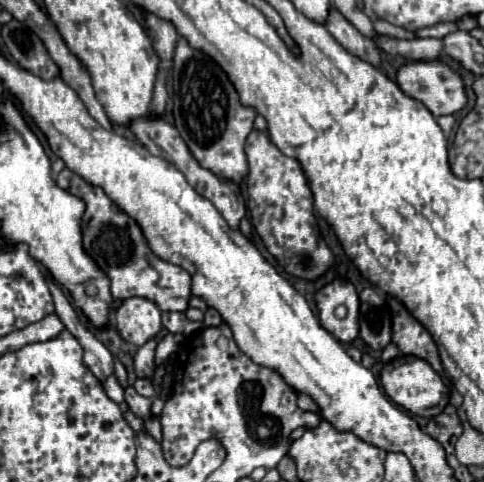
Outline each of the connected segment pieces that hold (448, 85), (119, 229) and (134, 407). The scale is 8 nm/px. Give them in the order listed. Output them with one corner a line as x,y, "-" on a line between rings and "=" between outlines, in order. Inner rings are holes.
411,60
403,64
397,70
397,84
407,96
423,102
435,118
443,114
455,114
467,106
467,92
463,78
447,62
441,60
=
67,168
59,172
55,182
59,188
65,188
69,194
75,194
85,202
87,208
81,218
83,248
111,280
113,298
127,300
133,296
141,296
155,302
159,310
187,310
191,296
191,276
183,268
179,270
179,266
157,258
151,252
139,224
131,216
117,208
101,188
87,184
81,176
=
127,386
125,388
125,402
127,402
129,410
135,416
139,416
139,418
149,418
151,416
151,412
149,412
151,400
149,398
143,398
141,394
137,394
137,390
133,386

